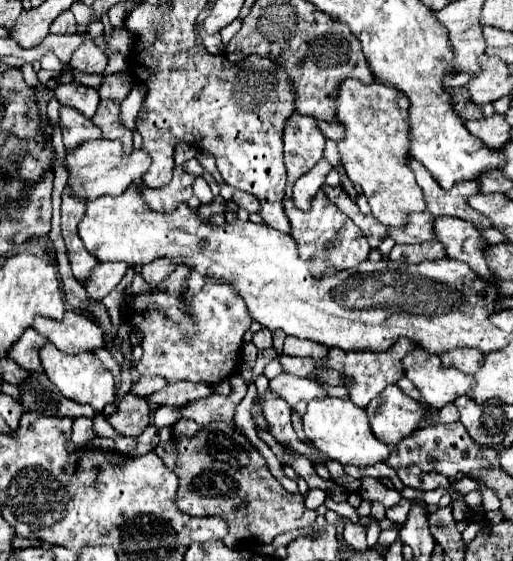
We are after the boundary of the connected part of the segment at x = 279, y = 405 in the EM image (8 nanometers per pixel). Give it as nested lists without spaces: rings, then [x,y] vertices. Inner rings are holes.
[[[267,391],[265,399],[263,399],[263,415],[269,423],[269,435],[275,437],[283,447],[293,449],[295,453],[301,453],[305,457],[313,457],[313,459],[325,457],[325,459],[329,459],[319,449],[315,449],[309,443],[303,443],[295,435],[295,429],[291,427],[291,407],[281,397],[275,397],[275,393],[271,393],[271,391]]]

